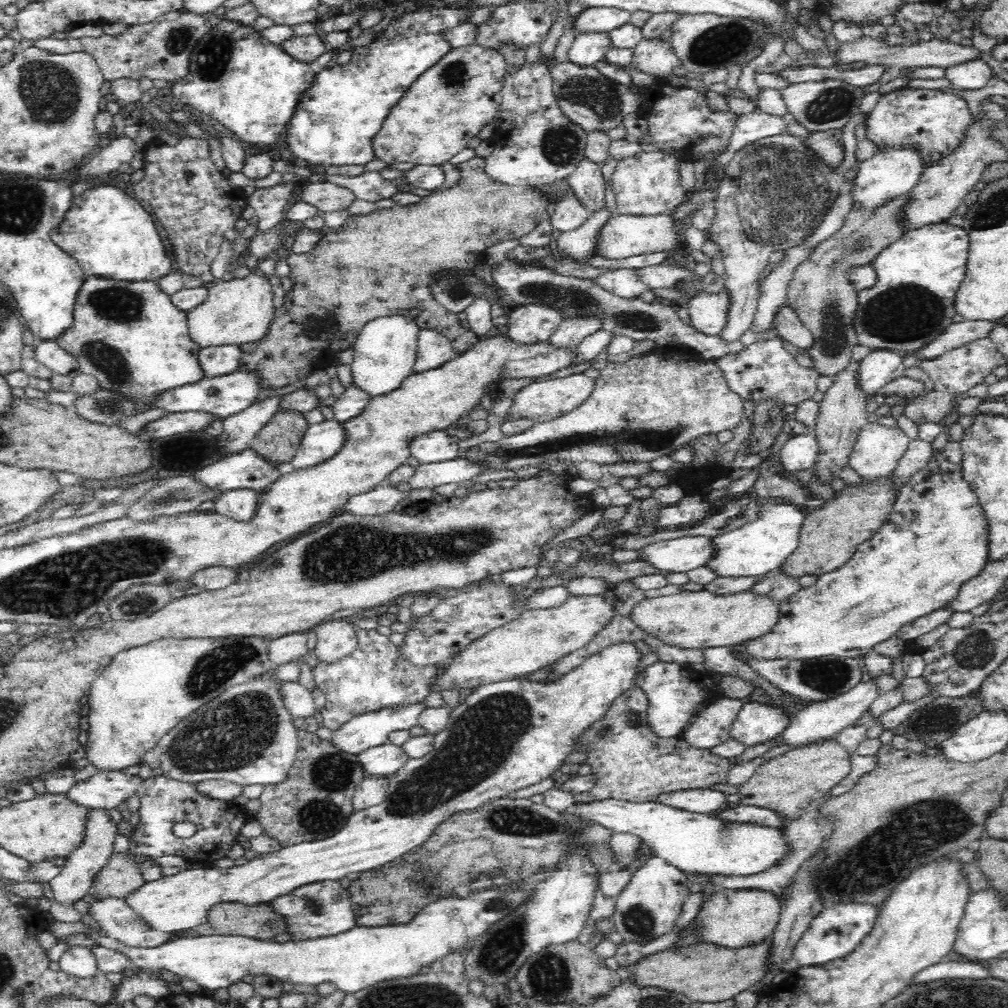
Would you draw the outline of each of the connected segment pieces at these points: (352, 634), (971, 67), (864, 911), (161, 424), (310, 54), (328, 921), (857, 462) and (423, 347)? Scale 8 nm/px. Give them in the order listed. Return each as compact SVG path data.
M351 618L329 619L314 628L317 632L317 645L313 652L320 662L334 662L350 654L360 644L353 621Z
M972 60L945 68L945 78L958 89L982 89L995 73L984 60Z
M857 902L828 904L795 944L792 952L794 962L800 967L824 966L828 962L846 958L874 930L878 916L875 905L871 904Z
M206 411L170 412L168 415L148 424L148 435L156 438L184 434L184 432L200 432L208 429L214 422L224 422L226 417Z
M319 33L308 36L294 34L277 46L284 54L303 64L312 63L318 56L326 52L322 35Z
M318 881L297 886L269 902L269 905L272 914L280 917L284 923L283 933L288 936L287 942L292 944L340 936L357 926L355 907L348 889L343 888L338 881Z
M866 423L858 433L848 464L869 479L891 475L911 438L900 427Z
M421 329L414 372L421 373L424 370L441 367L455 356L451 342L444 335L434 330Z

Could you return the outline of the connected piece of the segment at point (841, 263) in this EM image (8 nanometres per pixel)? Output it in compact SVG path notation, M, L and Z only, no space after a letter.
M904 193L890 198L880 206L865 206L857 202L848 214L840 232L822 242L808 262L804 262L787 290L787 306L805 329L814 335L814 347L808 351L813 366L820 375L830 376L848 364L852 359L852 350L859 344L854 329L854 318L860 299L852 298L851 270L873 265L876 256L896 240L900 240L911 229L906 222L907 207L917 202L912 194Z

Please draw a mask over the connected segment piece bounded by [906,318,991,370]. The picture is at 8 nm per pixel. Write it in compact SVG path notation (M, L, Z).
M968 320L962 322L953 322L949 324L939 334L933 342L922 346L918 351L912 351L907 354L909 359L908 366L910 370L922 370L926 362L936 360L936 358L947 354L950 350L962 346L964 342L970 342L978 337L986 337L991 321L987 320Z

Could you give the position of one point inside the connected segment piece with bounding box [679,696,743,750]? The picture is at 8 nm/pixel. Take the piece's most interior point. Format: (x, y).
(711, 726)

